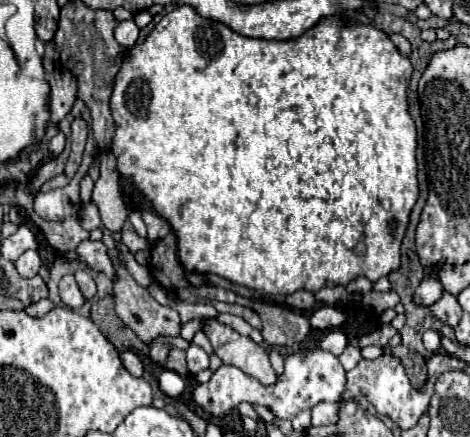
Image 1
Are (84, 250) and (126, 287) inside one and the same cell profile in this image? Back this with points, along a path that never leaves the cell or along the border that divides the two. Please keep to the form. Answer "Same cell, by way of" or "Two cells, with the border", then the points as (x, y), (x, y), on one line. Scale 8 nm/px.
Two cells, with the border (101, 240), (102, 243), (106, 246), (108, 257), (110, 257), (110, 259), (112, 259), (112, 263), (114, 263), (116, 279), (113, 280)

